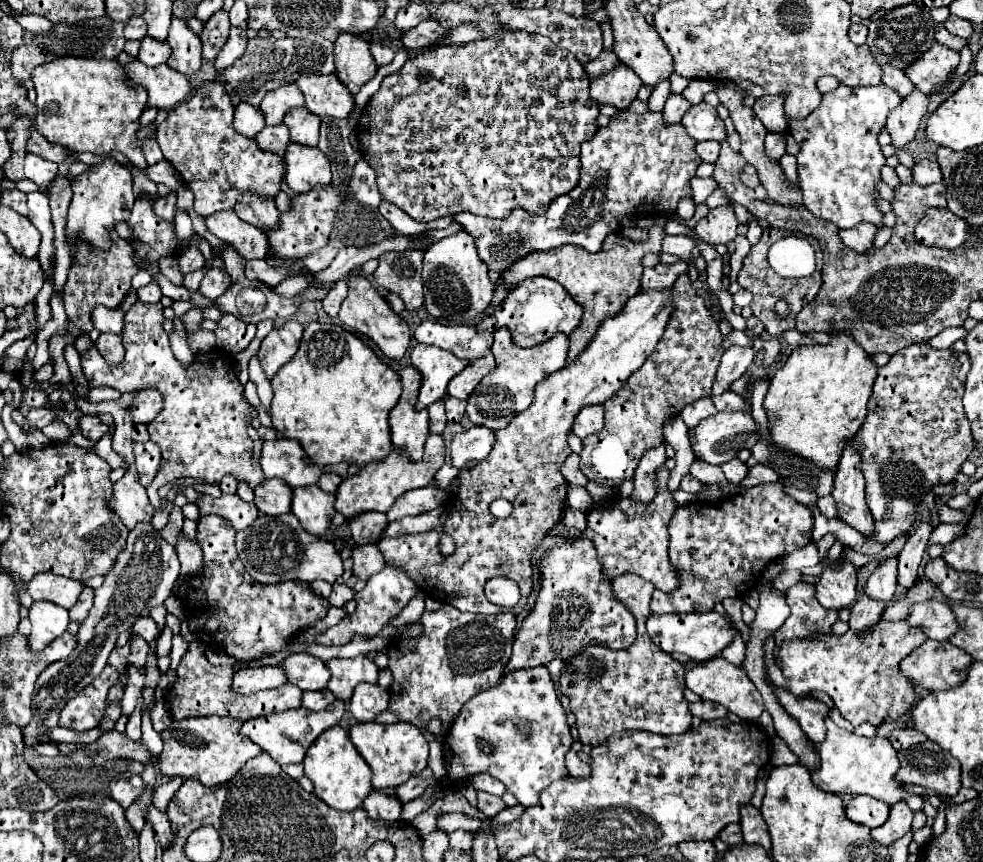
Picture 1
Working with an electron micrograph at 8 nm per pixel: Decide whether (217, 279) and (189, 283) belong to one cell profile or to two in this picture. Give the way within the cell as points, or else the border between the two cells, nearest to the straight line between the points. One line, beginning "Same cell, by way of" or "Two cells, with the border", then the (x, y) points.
Two cells, with the border (198, 291), (199, 286), (201, 286), (201, 280), (203, 280), (203, 276), (205, 276), (205, 272), (207, 272), (207, 270), (212, 269)

